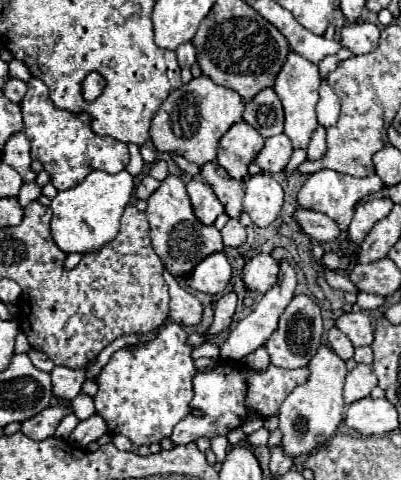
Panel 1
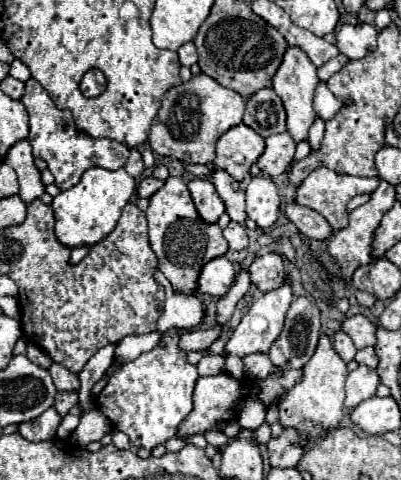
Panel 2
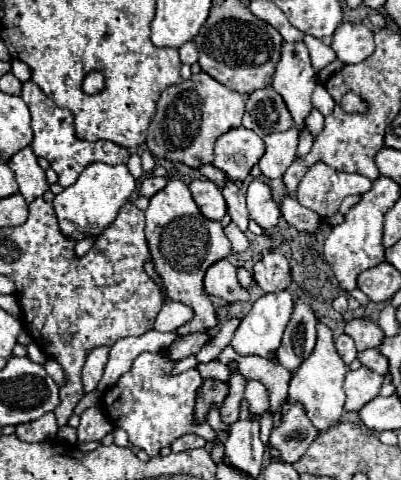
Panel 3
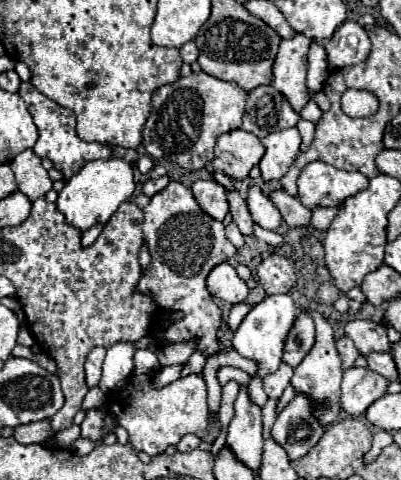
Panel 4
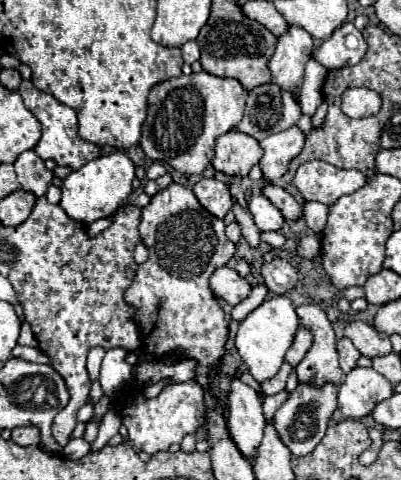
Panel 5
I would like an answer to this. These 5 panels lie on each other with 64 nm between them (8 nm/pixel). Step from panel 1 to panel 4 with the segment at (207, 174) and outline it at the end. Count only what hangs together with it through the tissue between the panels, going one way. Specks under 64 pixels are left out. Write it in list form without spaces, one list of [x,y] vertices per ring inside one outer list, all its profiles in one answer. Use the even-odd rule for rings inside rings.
[[[230,190],[226,196],[228,196],[232,220],[236,222],[236,226],[240,228],[240,232],[242,232],[242,234],[252,234],[252,224],[254,224],[254,222],[252,222],[252,218],[250,218],[246,200],[240,196],[238,190]]]

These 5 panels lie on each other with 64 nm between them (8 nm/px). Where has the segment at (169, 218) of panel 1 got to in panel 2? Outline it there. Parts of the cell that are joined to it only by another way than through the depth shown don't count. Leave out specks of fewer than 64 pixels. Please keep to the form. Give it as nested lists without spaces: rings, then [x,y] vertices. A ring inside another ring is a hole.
[[[170,176],[164,182],[164,186],[150,198],[146,218],[148,218],[148,228],[150,228],[150,244],[152,244],[154,254],[158,256],[160,272],[166,274],[166,278],[172,282],[172,286],[178,292],[194,294],[196,276],[200,274],[200,268],[208,260],[222,256],[228,250],[228,242],[224,240],[220,226],[204,224],[204,220],[200,220],[186,184],[174,176]]]

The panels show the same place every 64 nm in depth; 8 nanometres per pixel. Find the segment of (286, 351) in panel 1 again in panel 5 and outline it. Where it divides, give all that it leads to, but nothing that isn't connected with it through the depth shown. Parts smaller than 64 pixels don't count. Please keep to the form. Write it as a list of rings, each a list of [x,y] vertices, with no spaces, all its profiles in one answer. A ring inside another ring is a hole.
[[[298,326],[298,332],[294,334],[294,342],[286,352],[286,362],[292,366],[298,366],[298,362],[306,356],[306,352],[312,346],[312,332],[306,326]]]

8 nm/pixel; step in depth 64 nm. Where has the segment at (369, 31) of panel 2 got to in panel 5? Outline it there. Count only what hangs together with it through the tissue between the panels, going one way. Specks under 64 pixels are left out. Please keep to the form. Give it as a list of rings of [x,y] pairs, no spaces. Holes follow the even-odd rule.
[[[344,22],[328,40],[322,42],[322,46],[314,52],[314,58],[324,64],[324,68],[334,70],[358,64],[364,58],[366,50],[368,44],[362,32],[352,22]]]

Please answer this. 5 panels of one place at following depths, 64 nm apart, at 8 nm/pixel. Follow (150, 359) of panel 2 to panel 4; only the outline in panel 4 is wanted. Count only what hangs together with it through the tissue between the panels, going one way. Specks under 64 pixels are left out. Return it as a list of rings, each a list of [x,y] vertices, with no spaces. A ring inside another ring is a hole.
[[[138,350],[136,356],[134,356],[132,378],[128,380],[128,384],[116,396],[110,396],[108,404],[106,404],[108,412],[130,434],[132,448],[136,452],[142,450],[148,456],[162,454],[168,446],[178,444],[184,434],[196,434],[200,438],[208,436],[208,404],[206,404],[206,384],[204,384],[204,378],[200,374],[188,374],[188,376],[182,376],[182,378],[174,380],[172,384],[168,384],[164,388],[156,388],[154,382],[156,382],[158,374],[160,374],[160,368],[162,366],[160,366],[160,362],[156,358],[156,352],[152,352],[152,350]]]

